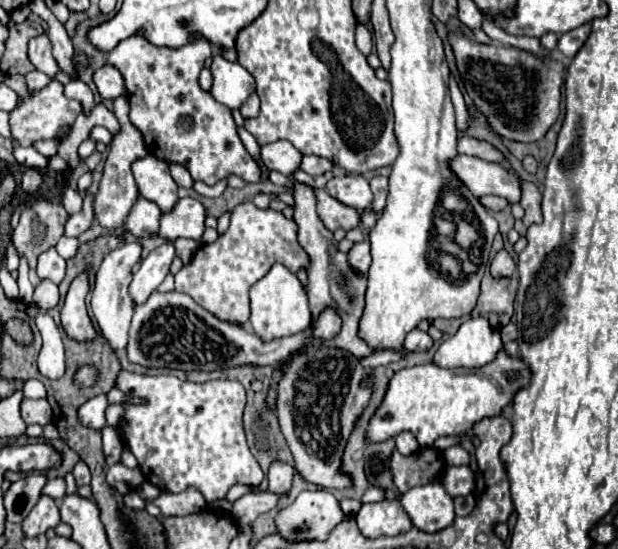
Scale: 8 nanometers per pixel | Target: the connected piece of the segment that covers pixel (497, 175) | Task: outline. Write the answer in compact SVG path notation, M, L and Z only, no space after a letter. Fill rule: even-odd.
M457 155L453 161L449 161L449 169L453 169L453 173L475 197L499 195L509 203L517 203L521 199L519 179L497 163L489 163L479 157Z

